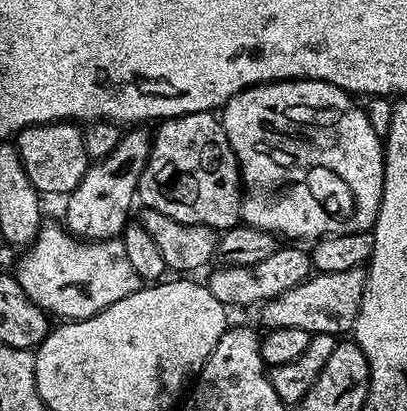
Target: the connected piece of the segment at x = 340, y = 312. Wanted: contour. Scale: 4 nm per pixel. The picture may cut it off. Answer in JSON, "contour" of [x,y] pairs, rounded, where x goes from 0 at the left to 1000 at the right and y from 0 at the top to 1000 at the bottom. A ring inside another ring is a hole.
{"contour":[[[887,652],[853,662],[771,664],[744,691],[649,737],[636,754],[641,783],[651,798],[744,798],[764,818],[855,815],[865,805],[882,759],[882,740],[892,730],[899,674],[899,659]]]}

